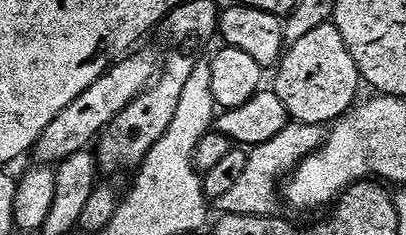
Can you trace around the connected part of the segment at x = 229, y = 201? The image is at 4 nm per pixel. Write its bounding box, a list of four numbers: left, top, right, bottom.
[215,121,326,216]

